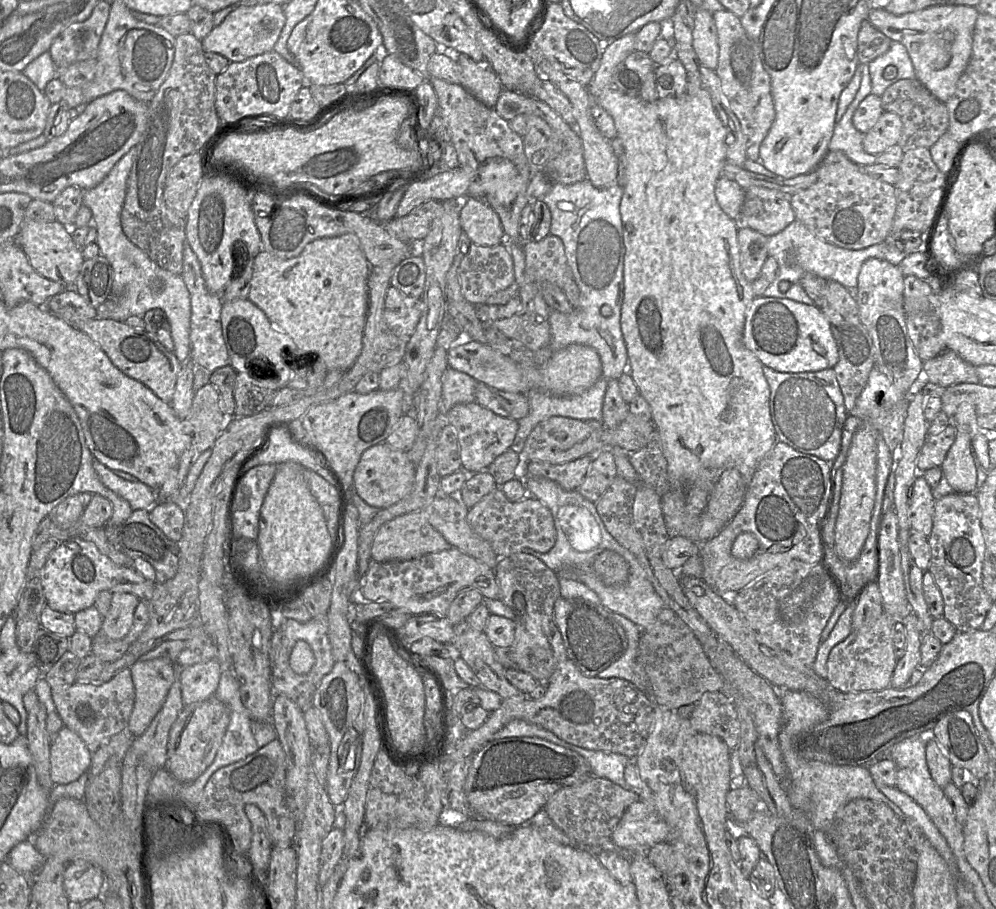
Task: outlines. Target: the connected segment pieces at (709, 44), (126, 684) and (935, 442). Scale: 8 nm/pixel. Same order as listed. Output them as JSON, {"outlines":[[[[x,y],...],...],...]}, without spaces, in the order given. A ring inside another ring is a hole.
{"outlines":[[[[697,9],[694,15],[691,50],[698,62],[711,70],[715,70],[718,60],[717,32],[712,13]]],[[[125,668],[104,683],[74,682],[65,688],[54,688],[52,699],[64,726],[73,730],[94,753],[111,736],[128,727],[135,700],[131,670]]],[[[949,424],[937,435],[927,436],[917,459],[917,470],[922,474],[934,467],[941,467],[946,454],[956,439],[956,429]]]]}

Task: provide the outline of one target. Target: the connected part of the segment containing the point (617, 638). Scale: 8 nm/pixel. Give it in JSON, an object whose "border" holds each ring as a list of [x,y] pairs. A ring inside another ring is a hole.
{"border":[[[559,597],[554,605],[554,618],[563,638],[568,659],[586,677],[598,674],[617,662],[626,652],[628,640],[623,627],[601,603],[594,604],[583,598]]]}

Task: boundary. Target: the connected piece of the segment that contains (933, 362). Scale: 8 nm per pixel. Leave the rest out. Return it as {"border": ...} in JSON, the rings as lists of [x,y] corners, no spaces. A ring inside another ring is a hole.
{"border":[[[949,349],[923,362],[922,380],[944,388],[960,383],[979,384],[975,366]]]}

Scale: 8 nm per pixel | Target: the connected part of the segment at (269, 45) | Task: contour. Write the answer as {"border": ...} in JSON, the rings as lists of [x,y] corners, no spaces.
{"border":[[[265,3],[253,6],[237,5],[224,20],[213,27],[203,39],[205,52],[213,52],[227,58],[230,62],[242,62],[250,57],[273,50],[285,24],[283,6],[275,3]]]}

